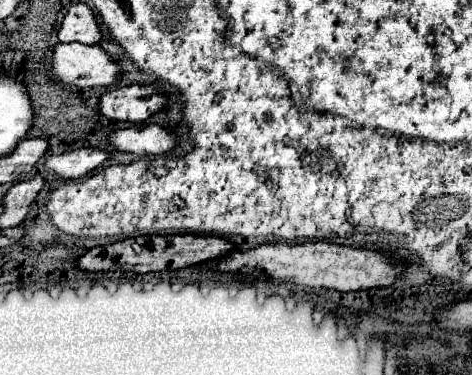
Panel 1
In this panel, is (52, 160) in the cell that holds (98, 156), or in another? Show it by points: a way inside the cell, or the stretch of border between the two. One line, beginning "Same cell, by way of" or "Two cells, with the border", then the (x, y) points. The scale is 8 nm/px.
Same cell, by way of (66, 167)

